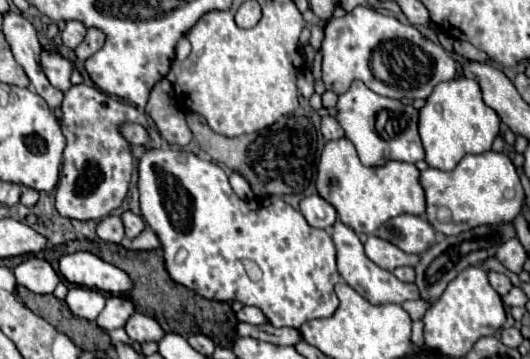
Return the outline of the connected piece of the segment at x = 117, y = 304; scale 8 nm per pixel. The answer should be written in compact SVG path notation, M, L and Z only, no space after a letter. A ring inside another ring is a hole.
M112 295L112 297L108 297L106 307L104 307L104 311L98 315L96 323L98 323L102 329L106 329L106 331L118 329L118 327L124 327L126 319L128 319L132 313L134 313L134 305L132 305L132 301L130 301L128 297Z

